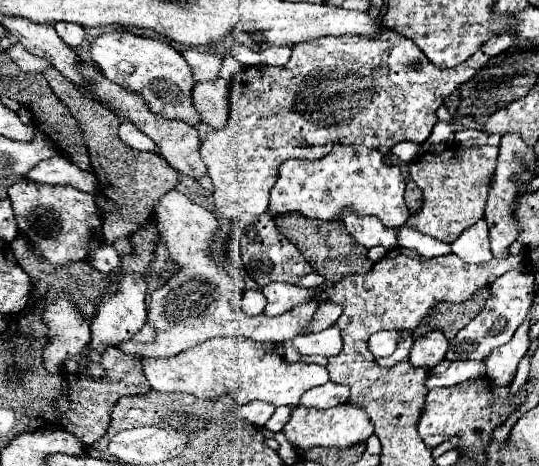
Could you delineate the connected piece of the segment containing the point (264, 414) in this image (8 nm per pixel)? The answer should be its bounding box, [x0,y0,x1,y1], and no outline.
[241,402,275,428]

